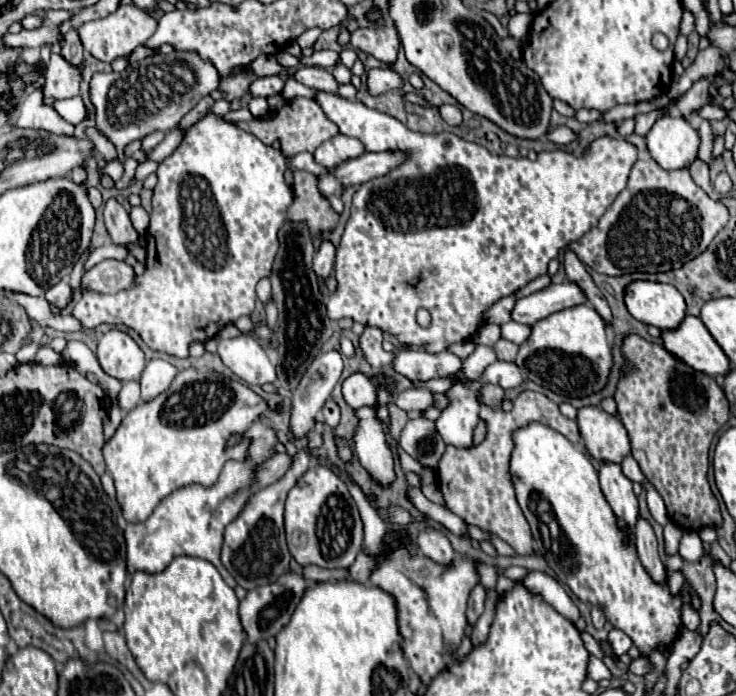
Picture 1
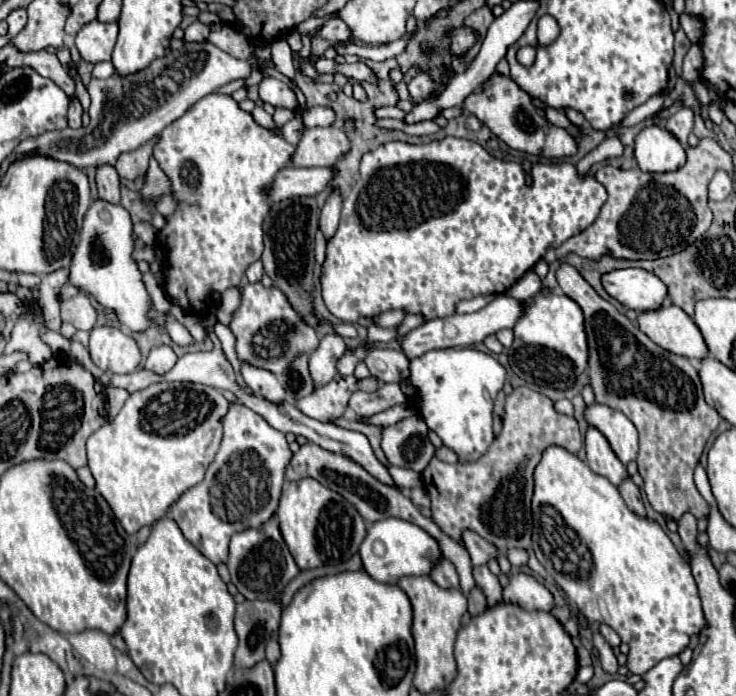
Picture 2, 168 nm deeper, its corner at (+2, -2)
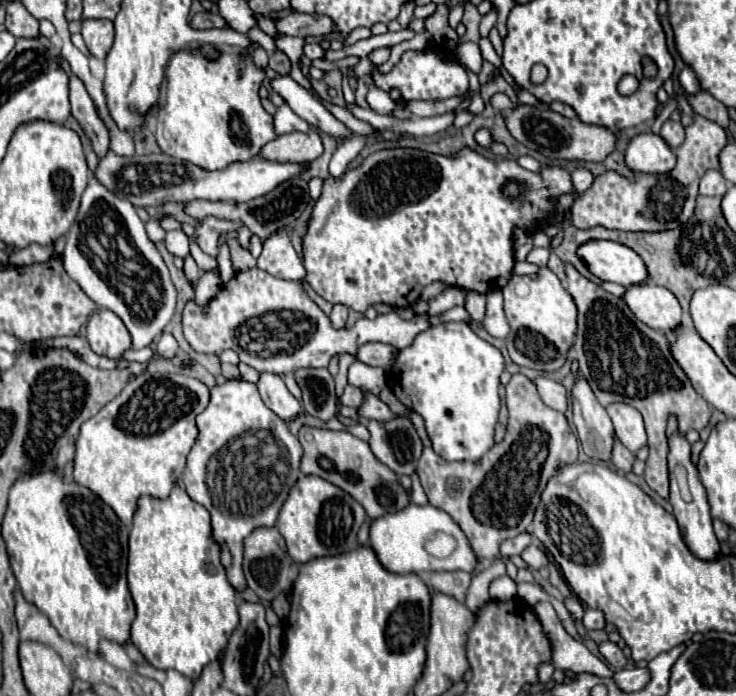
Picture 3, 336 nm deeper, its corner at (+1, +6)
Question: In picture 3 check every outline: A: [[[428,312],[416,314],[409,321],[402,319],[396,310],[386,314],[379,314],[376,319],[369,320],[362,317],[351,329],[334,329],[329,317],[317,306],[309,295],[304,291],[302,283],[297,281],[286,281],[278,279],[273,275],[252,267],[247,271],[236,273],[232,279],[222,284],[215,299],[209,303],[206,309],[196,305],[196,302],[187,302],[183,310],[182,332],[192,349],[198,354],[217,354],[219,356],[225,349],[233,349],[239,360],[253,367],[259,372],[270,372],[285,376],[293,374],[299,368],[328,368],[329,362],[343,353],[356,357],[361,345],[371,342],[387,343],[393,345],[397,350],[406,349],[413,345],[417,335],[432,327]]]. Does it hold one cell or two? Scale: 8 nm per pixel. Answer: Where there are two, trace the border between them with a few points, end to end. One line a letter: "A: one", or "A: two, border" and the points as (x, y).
A: one

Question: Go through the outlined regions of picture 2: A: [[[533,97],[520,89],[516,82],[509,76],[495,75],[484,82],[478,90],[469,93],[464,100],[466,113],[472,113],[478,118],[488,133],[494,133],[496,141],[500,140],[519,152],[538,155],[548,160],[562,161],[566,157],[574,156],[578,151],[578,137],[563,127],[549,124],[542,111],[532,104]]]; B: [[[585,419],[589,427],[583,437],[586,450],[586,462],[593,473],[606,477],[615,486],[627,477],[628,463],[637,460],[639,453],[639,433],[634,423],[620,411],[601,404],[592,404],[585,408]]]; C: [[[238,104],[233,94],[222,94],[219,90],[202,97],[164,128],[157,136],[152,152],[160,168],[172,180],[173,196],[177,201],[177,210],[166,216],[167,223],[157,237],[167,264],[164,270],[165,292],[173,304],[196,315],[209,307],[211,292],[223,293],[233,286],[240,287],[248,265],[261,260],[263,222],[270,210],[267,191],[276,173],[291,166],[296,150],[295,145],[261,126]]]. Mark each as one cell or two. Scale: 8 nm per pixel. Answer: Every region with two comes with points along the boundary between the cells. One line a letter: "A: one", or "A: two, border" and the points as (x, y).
A: one
B: two, border (589, 426), (593, 426), (607, 440), (615, 456), (625, 466)
C: one

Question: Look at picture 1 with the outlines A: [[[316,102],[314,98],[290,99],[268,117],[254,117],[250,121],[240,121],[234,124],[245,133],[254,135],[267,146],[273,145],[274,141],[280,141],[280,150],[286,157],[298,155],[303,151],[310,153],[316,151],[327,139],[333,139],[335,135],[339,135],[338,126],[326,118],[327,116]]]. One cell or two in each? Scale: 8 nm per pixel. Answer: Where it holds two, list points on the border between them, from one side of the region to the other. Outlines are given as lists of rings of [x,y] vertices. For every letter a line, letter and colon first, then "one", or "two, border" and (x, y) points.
A: one

